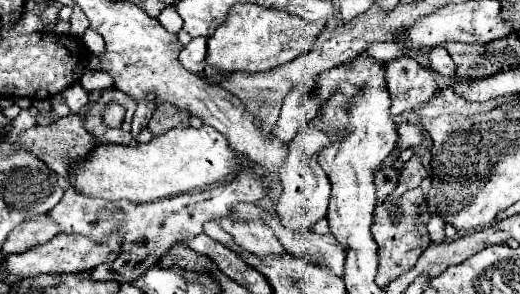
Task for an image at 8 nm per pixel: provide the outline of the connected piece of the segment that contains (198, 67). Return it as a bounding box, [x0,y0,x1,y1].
[180,36,222,78]

